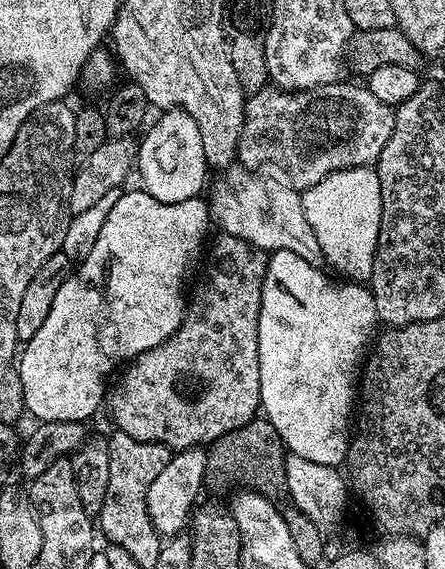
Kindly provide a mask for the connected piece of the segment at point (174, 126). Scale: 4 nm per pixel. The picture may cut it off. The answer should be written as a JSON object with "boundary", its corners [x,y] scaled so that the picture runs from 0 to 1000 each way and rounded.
{"boundary":[[[371,192],[355,202],[362,204],[344,218],[342,214],[333,218],[335,232],[330,223],[312,244],[303,301],[310,309],[317,306],[315,327],[333,343],[348,346],[348,353],[400,357],[440,350],[461,329],[461,301],[465,302],[465,288],[456,276],[456,241],[447,241],[447,220],[438,220],[438,209],[404,192]]]}

